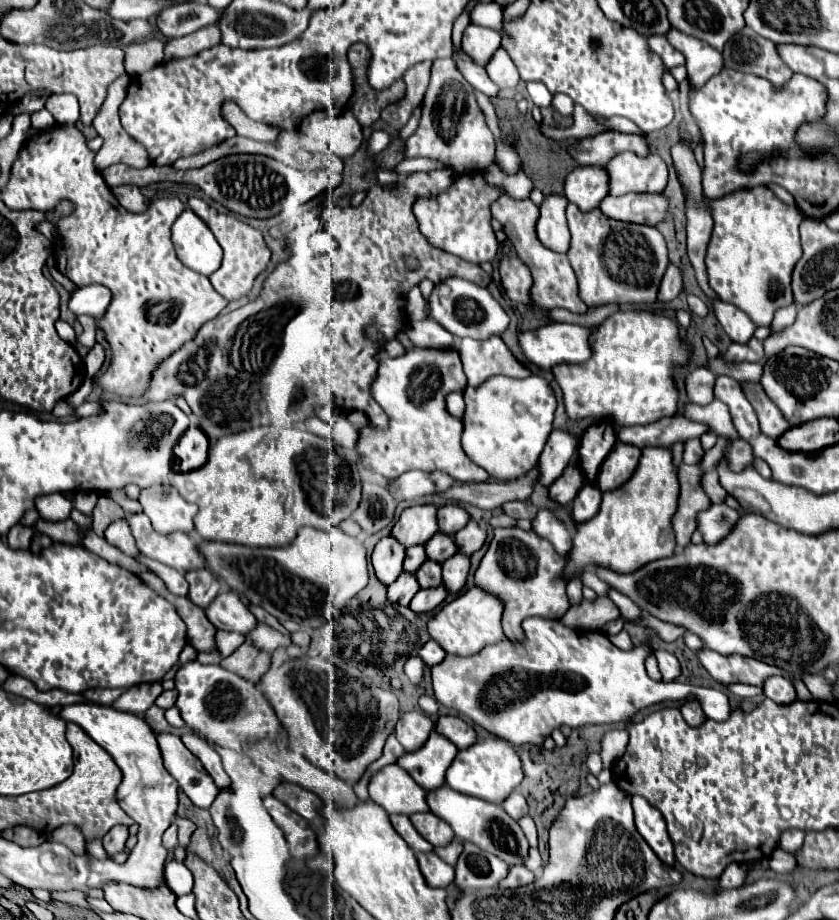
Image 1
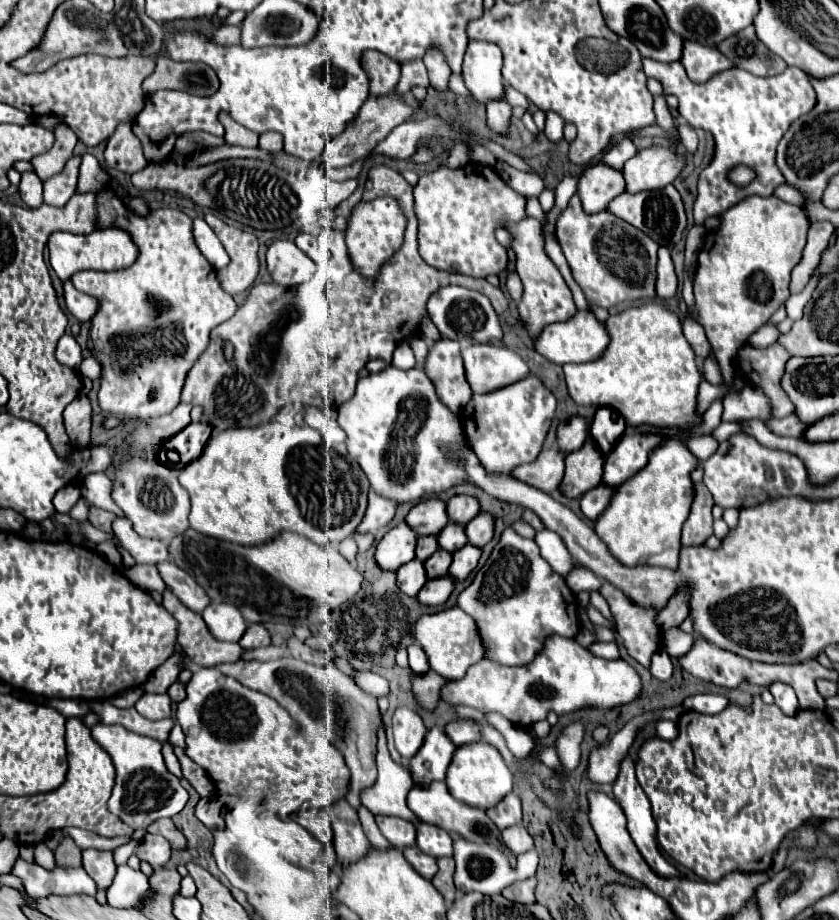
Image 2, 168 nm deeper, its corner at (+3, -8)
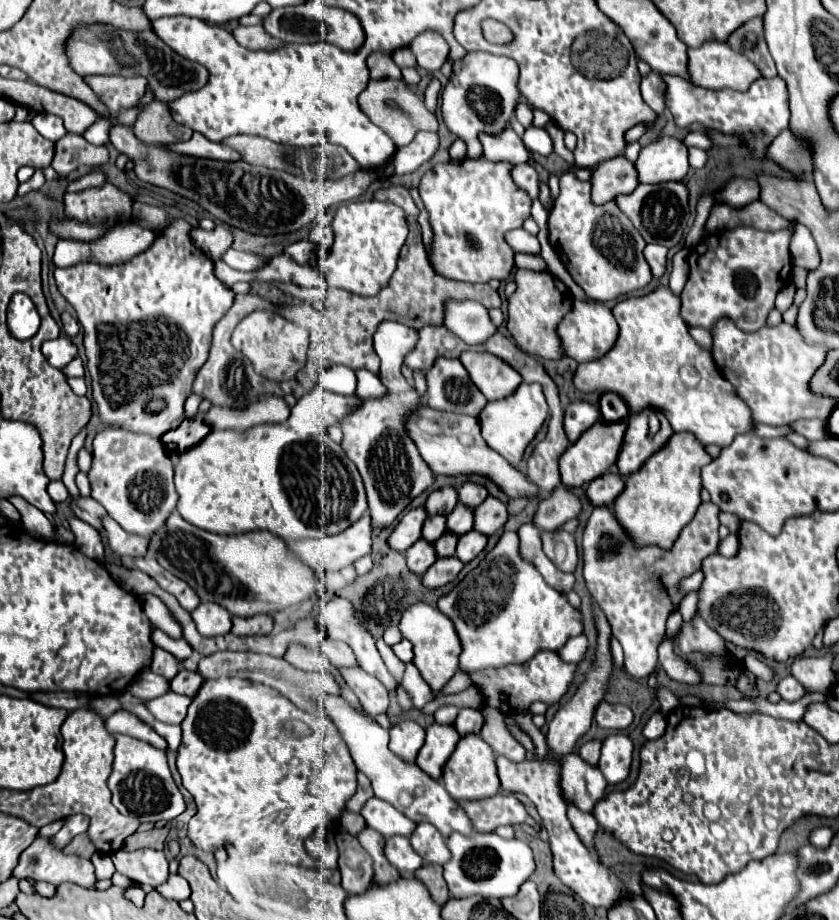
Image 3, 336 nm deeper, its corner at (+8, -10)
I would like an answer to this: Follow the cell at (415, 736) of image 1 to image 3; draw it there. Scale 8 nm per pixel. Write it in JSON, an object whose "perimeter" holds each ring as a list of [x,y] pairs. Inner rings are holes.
{"perimeter":[[[407,719],[407,721],[395,723],[395,725],[391,727],[389,735],[391,735],[389,749],[391,749],[397,757],[413,763],[415,757],[417,757],[417,753],[419,753],[419,749],[423,747],[425,729],[419,727],[415,721],[409,721],[409,719]]]}

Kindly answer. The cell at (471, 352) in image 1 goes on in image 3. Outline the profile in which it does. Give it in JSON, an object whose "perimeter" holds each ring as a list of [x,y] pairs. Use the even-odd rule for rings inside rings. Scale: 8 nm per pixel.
{"perimeter":[[[463,351],[459,359],[461,359],[463,367],[467,369],[471,381],[487,397],[487,401],[505,399],[521,383],[521,375],[513,367],[509,367],[509,363],[499,359],[497,355]]]}

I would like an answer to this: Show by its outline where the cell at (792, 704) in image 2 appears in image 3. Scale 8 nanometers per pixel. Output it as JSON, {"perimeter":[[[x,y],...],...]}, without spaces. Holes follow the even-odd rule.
{"perimeter":[[[785,677],[785,679],[781,679],[779,685],[777,685],[777,693],[781,695],[783,701],[789,701],[789,703],[791,703],[791,701],[801,699],[807,691],[797,683],[795,677]]]}

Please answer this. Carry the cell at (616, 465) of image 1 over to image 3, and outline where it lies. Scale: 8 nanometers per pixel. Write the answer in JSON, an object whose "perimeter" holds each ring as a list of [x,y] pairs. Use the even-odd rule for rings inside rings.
{"perimeter":[[[645,409],[639,415],[631,415],[629,423],[627,423],[627,431],[625,431],[625,439],[621,443],[621,451],[617,457],[617,473],[619,475],[631,475],[633,471],[639,471],[641,465],[653,455],[657,453],[667,439],[673,435],[669,421],[665,419],[665,415],[661,411],[657,411],[657,419],[661,423],[657,435],[653,439],[647,437],[647,417],[653,409]]]}

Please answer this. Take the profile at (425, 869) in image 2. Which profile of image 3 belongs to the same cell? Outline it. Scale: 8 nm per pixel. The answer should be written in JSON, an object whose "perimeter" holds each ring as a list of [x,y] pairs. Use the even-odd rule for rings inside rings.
{"perimeter":[[[395,835],[385,839],[385,855],[393,867],[407,875],[411,875],[413,871],[417,871],[417,867],[423,865],[423,859],[413,851],[407,837]]]}

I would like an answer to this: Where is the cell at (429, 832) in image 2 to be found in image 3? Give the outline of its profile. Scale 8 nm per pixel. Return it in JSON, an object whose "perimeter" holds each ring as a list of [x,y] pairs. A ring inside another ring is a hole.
{"perimeter":[[[419,823],[413,835],[409,837],[413,849],[423,857],[425,863],[439,863],[445,865],[449,861],[449,849],[445,837],[437,831],[437,827],[429,823]]]}

